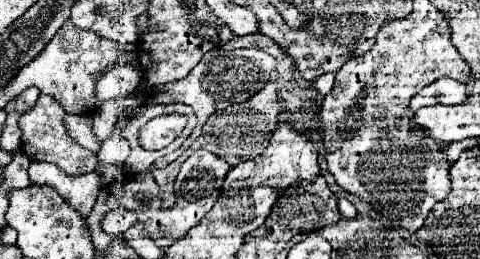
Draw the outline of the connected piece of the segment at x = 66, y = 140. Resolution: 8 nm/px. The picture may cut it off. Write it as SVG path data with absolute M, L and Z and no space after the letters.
M42 94L36 104L24 112L18 120L18 126L22 130L22 144L20 144L20 150L34 162L52 162L56 164L58 168L62 168L66 174L70 176L82 176L82 174L88 174L92 170L96 170L98 166L98 160L96 160L96 154L92 154L90 150L82 148L78 142L74 142L74 138L68 134L66 130L66 124L64 124L64 106L52 98L52 96L46 96Z

